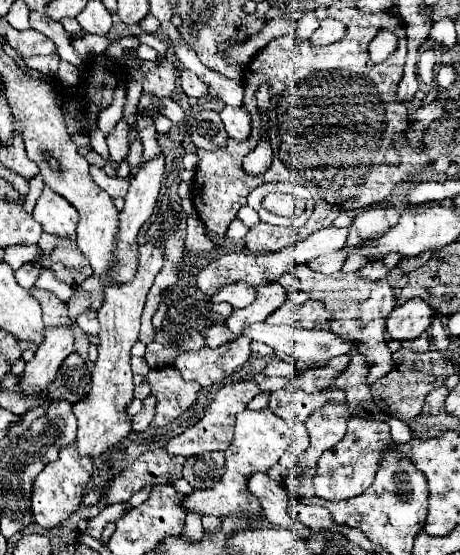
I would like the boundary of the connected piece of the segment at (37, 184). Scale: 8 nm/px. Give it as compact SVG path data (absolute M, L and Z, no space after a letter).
M40 174L30 180L30 192L27 196L27 201L24 204L24 209L28 214L32 214L36 201L40 197L45 184Z

